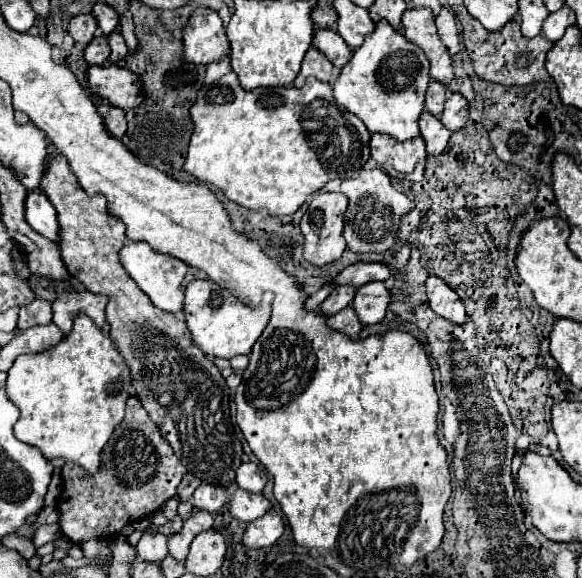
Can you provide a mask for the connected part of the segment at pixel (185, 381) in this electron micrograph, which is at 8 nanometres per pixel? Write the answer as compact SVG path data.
M52 144L48 146L46 176L42 176L40 188L48 196L52 206L58 210L58 226L60 226L58 246L60 246L62 262L66 264L68 272L76 280L80 280L86 286L86 290L94 294L104 294L110 298L106 306L110 336L118 346L126 366L130 366L130 370L134 372L132 386L136 388L136 396L146 408L146 412L150 414L152 422L160 428L162 436L170 442L174 454L188 468L188 472L202 478L204 482L222 484L222 486L230 484L234 480L234 472L242 464L242 442L230 422L230 406L228 406L230 390L220 370L200 352L200 348L192 344L190 334L186 334L184 320L156 308L150 302L150 298L126 276L126 272L122 272L122 264L118 264L118 248L126 242L126 234L124 234L126 228L122 220L108 210L108 202L102 194L88 196L80 188L78 180L74 180L74 174L66 164L66 158L56 154Z

